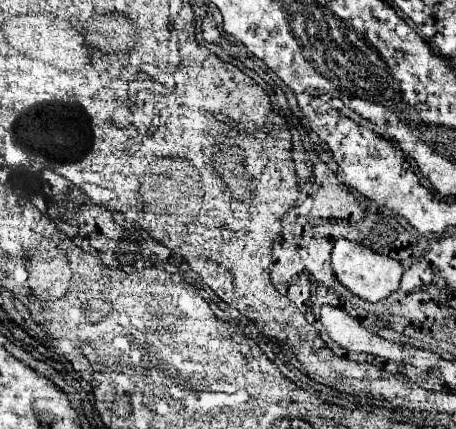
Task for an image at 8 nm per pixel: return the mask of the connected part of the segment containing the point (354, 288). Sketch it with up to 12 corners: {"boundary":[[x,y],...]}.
{"boundary":[[338,239],[332,267],[354,295],[376,303],[400,285],[400,261]]}

